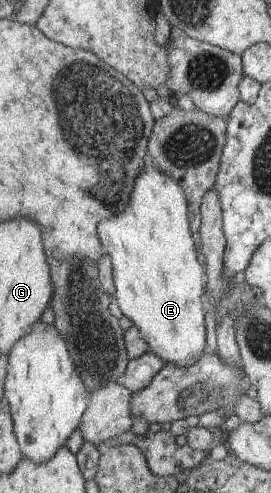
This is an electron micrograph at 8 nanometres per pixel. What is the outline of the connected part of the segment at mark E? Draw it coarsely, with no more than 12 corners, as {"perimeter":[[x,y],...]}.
{"perimeter":[[151,159],[102,220],[118,306],[153,353],[206,348],[185,187]]}

